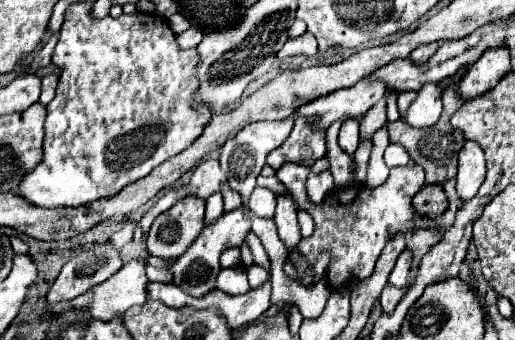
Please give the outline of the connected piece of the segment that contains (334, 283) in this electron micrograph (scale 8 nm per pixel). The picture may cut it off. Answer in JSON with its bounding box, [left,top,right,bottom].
[276,162,438,290]

